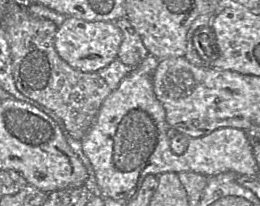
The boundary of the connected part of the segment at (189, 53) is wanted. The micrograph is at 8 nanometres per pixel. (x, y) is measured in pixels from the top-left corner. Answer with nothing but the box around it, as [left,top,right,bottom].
[184,27,219,68]

